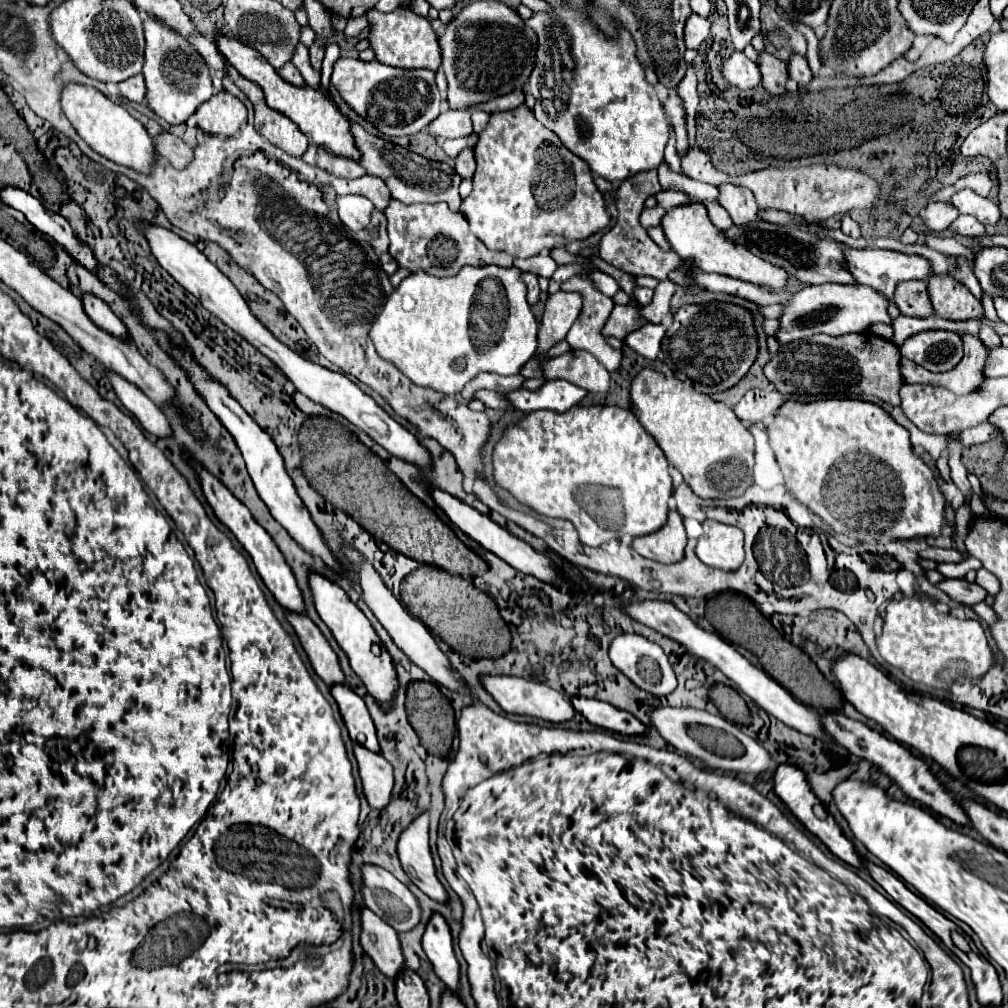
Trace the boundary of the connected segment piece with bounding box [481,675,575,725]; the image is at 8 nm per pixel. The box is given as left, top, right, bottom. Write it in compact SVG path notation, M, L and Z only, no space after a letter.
M495 675L495 677L483 677L483 687L493 695L493 699L499 703L499 707L505 711L505 713L515 713L515 715L529 715L529 717L535 717L535 719L541 719L541 721L549 721L549 723L565 723L569 719L575 717L575 711L573 711L573 705L571 701L547 687L545 683L535 683L535 681L529 681L529 679L521 679L521 677L505 677L505 675Z

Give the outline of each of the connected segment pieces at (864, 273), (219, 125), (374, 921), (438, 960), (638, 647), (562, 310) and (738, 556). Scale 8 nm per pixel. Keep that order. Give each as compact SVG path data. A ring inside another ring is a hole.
M845 249L845 261L847 261L849 273L853 273L853 277L859 283L873 287L875 291L883 293L887 299L893 299L897 283L909 281L909 279L923 279L933 273L927 259L919 255L903 255L887 249Z
M219 91L209 101L205 101L201 109L197 109L195 119L197 119L197 127L203 129L205 133L231 137L235 131L239 131L241 123L245 123L247 109L231 93Z
M371 909L361 911L361 929L361 947L365 953L373 959L385 977L395 979L397 973L405 969L405 957L395 929L377 917Z
M439 913L433 915L427 925L423 935L423 951L427 953L437 977L445 983L445 987L451 993L459 993L459 961L453 951L449 925Z
M625 633L625 635L619 635L613 639L611 643L611 649L609 649L609 657L613 661L613 665L625 675L631 679L633 685L637 685L639 689L647 691L649 695L653 697L667 697L669 693L673 693L673 689L677 687L677 679L675 679L675 673L663 653L663 649L653 643L653 641L647 641L645 637L641 635L635 635L635 633Z
M563 291L549 295L545 313L541 319L543 335L539 337L539 353L545 353L555 343L565 339L567 331L571 329L573 321L577 319L579 311L581 311L581 295L563 293Z
M705 521L703 537L697 543L697 557L715 569L739 569L745 559L743 531L719 521Z

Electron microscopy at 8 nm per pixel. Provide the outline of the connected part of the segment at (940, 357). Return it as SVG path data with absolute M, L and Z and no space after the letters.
M921 331L901 345L901 355L929 371L949 371L963 357L963 343L951 331Z

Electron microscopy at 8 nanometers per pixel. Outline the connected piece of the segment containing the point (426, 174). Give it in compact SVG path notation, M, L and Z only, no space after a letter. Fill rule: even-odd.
M349 119L349 123L351 123L351 133L355 139L355 145L357 145L357 149L361 149L359 165L365 167L369 175L383 179L385 185L389 187L389 193L393 199L397 199L401 203L439 203L439 201L445 201L449 205L449 209L459 211L461 177L455 173L453 167L449 167L447 163L429 161L429 159L419 157L417 153L411 153L405 147L399 147L383 137L371 135L359 123L355 123L351 119Z

